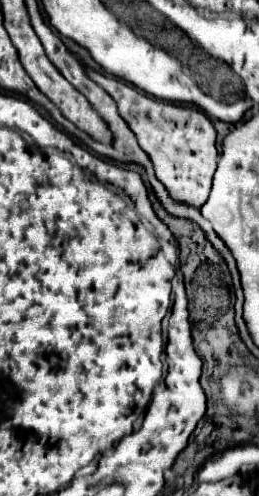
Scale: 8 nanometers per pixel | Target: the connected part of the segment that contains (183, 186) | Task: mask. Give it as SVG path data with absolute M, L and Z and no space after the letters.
M85 68L89 78L97 80L117 102L119 114L135 132L141 150L151 158L157 180L167 188L169 196L183 206L201 208L211 192L213 172L217 168L217 130L211 120L197 108L183 108L177 104L161 102L149 98L147 94L135 90L123 80L103 76L95 70Z

